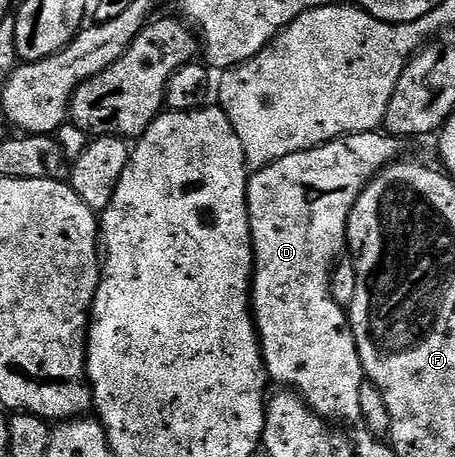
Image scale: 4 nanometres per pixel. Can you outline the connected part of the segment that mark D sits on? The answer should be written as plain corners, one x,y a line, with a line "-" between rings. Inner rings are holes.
384,131
350,133
313,149
280,157
273,165
255,170
248,179
248,218
254,258
252,316
260,335
264,372
280,384
277,386
300,396
321,417
337,422
360,421
358,391
362,391
366,378
345,306
332,298
332,268
336,256
345,252
348,217
360,192
381,169
401,156
400,145
397,138

